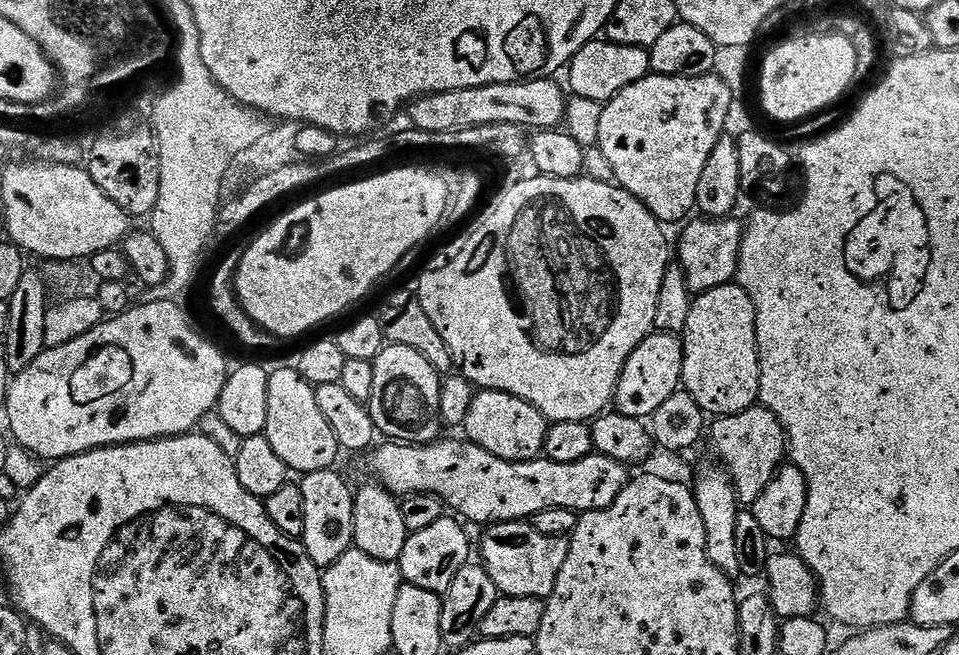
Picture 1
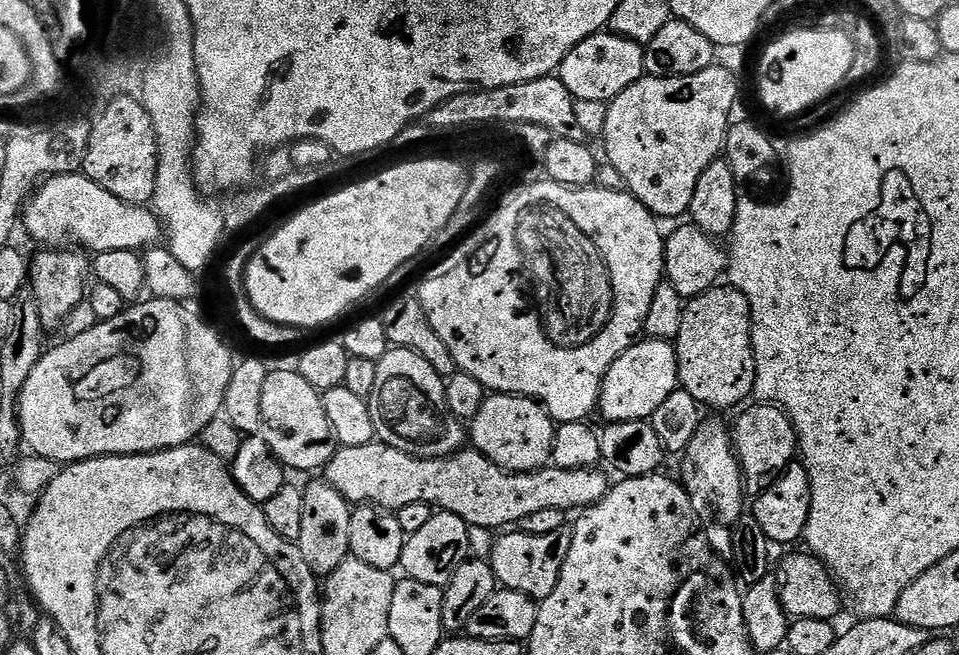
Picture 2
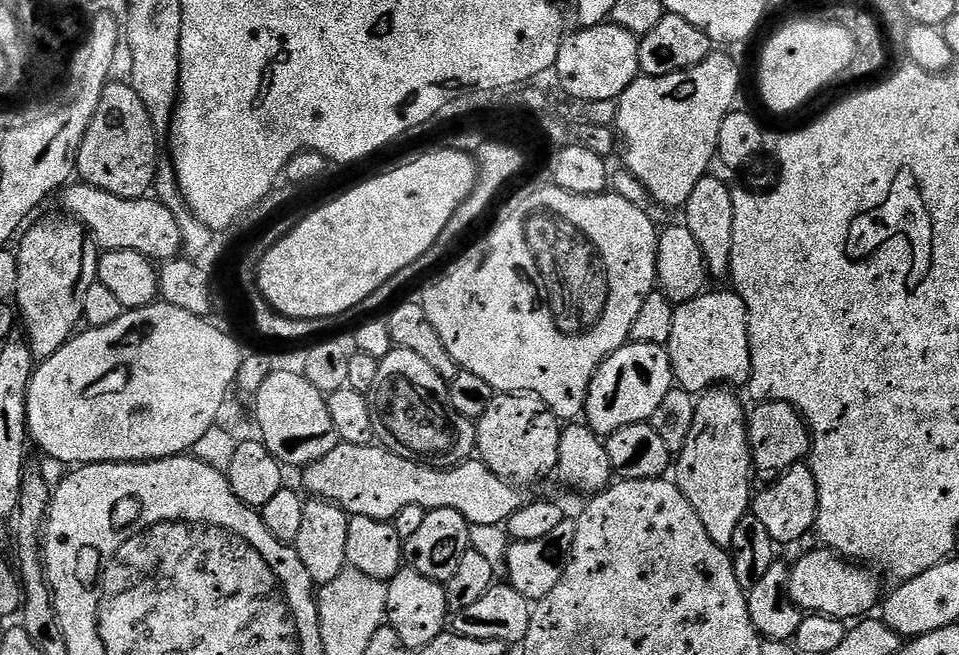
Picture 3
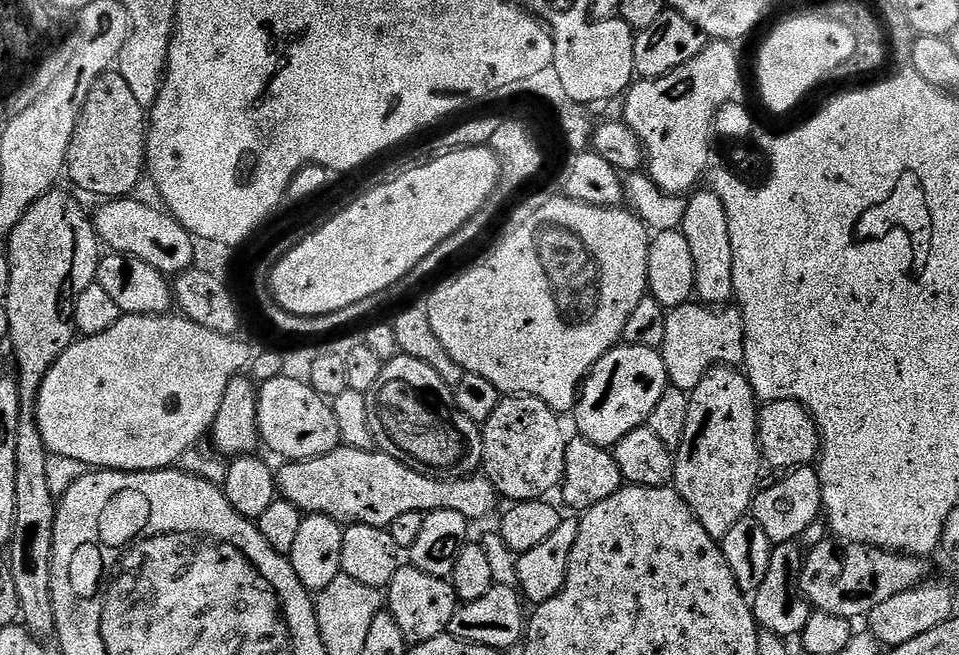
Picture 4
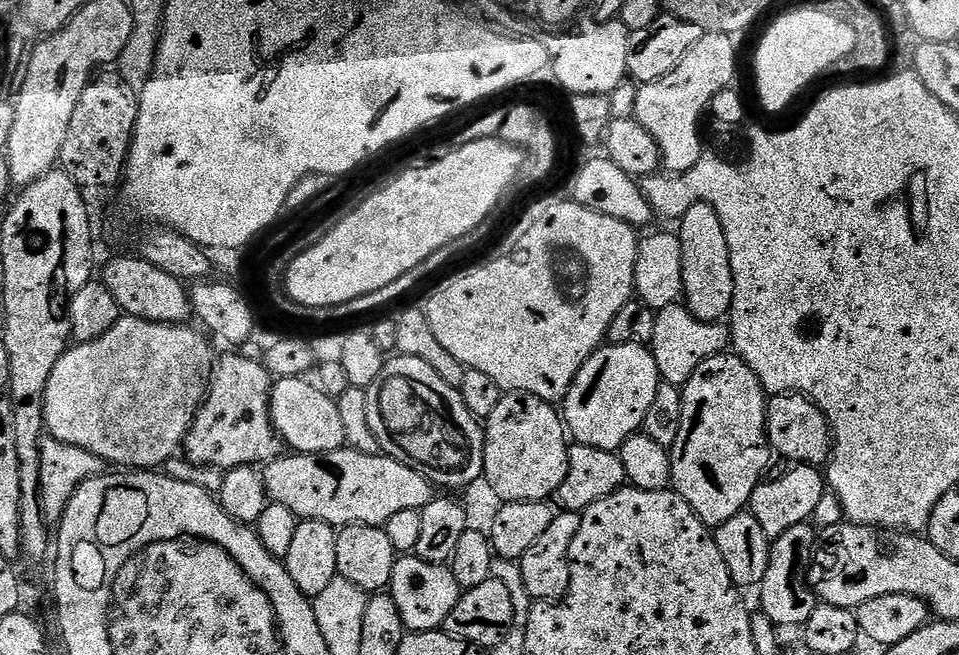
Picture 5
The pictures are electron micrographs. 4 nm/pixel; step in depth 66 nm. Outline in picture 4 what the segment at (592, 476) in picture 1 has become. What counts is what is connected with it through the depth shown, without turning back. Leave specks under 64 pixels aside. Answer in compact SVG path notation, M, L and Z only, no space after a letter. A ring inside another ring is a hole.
M335 448L330 454L294 460L278 472L278 492L304 514L329 516L341 525L365 524L388 528L401 514L454 510L470 522L488 516L496 508L498 493L483 474L463 478L441 478L419 472L384 452Z

